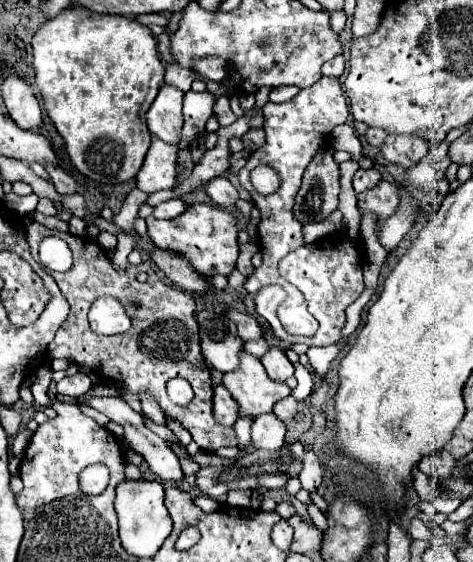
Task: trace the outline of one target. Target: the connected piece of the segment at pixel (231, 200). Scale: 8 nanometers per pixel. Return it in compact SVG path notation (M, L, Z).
M215 177L205 185L205 193L211 197L211 201L219 207L233 207L239 199L237 189L231 185L225 177Z

